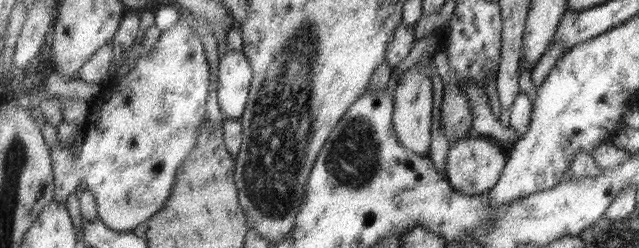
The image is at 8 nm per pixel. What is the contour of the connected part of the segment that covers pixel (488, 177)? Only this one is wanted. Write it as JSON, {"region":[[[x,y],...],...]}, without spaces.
{"region":[[[472,135],[459,139],[451,143],[447,152],[446,177],[459,192],[469,194],[469,196],[483,196],[490,193],[501,179],[508,162],[507,156],[508,152],[500,146],[500,143],[489,137]]]}

